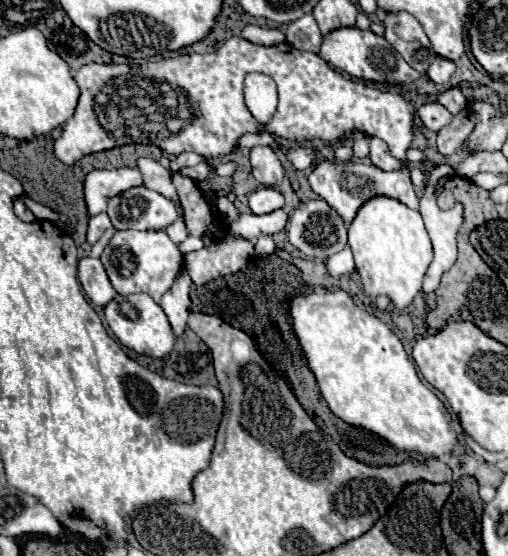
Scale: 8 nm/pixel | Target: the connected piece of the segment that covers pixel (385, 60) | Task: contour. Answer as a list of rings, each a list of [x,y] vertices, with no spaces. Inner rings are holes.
[[[356,27],[336,29],[330,35],[326,35],[322,49],[320,49],[320,57],[324,61],[328,61],[332,67],[348,73],[350,77],[364,79],[364,81],[406,85],[406,83],[420,79],[420,73],[416,69],[412,69],[384,37],[378,37],[372,31],[360,31]]]

